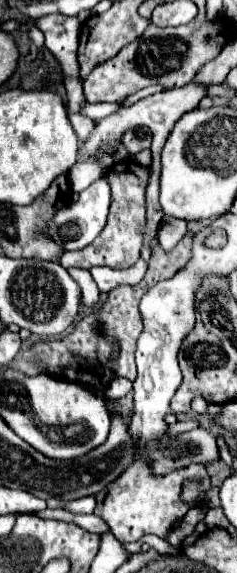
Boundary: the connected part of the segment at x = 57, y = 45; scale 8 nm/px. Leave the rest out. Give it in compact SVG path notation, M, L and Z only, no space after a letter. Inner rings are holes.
M46 16L36 20L38 28L44 32L46 48L60 60L66 72L78 70L76 64L76 48L80 40L80 20L64 18L64 16Z

